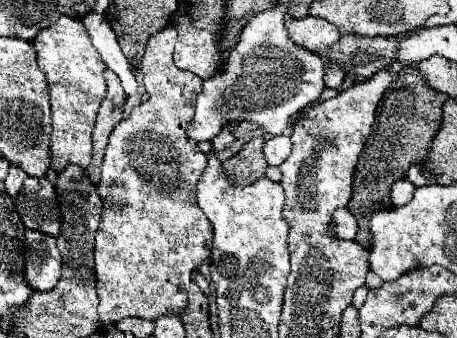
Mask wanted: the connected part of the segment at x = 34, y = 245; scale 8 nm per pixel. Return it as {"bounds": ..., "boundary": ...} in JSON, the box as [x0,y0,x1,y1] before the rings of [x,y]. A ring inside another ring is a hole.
{"bounds":[25,229,61,291],"boundary":[[[29,229],[25,235],[25,283],[33,291],[51,291],[59,277],[61,255],[55,239]]]}

